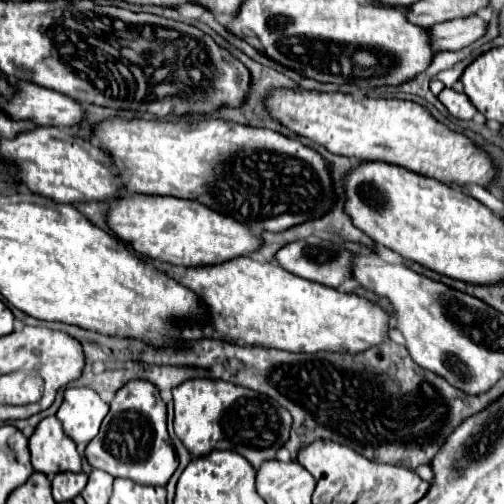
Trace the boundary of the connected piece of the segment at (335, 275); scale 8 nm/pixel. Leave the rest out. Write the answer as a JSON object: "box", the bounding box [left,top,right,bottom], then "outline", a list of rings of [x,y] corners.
{"box":[276,236,354,288],"outline":[[[310,236],[306,240],[298,240],[298,242],[290,242],[284,248],[278,250],[276,260],[280,262],[280,266],[300,278],[330,286],[330,288],[338,288],[344,280],[352,278],[352,262],[354,256],[350,256],[350,250],[340,242],[330,242],[330,240],[322,240],[316,236]]]}

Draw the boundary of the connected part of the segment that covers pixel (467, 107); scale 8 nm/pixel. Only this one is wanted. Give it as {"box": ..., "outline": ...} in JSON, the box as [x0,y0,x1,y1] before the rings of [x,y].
{"box":[438,88,476,120],"outline":[[[444,88],[440,94],[438,94],[440,102],[448,108],[448,112],[454,116],[454,118],[460,118],[460,120],[472,120],[474,114],[476,114],[476,108],[472,106],[472,102],[468,100],[468,96],[464,92],[456,92],[452,88]]]}

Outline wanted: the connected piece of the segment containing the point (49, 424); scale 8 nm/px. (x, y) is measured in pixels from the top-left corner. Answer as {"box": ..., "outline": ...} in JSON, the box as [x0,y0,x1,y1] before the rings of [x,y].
{"box":[28,416,80,478],"outline":[[[56,416],[44,418],[34,434],[28,440],[28,448],[32,454],[32,466],[36,472],[52,478],[58,472],[78,472],[80,470],[80,454],[76,444],[64,434],[62,424]]]}

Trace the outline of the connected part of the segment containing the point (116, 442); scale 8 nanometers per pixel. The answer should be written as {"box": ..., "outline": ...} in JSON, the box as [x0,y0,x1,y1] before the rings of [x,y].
{"box":[86,380,178,486],"outline":[[[130,380],[116,392],[98,436],[86,446],[86,458],[94,468],[104,470],[114,478],[128,478],[148,486],[168,484],[178,464],[176,450],[170,446],[166,430],[166,404],[154,384]]]}

